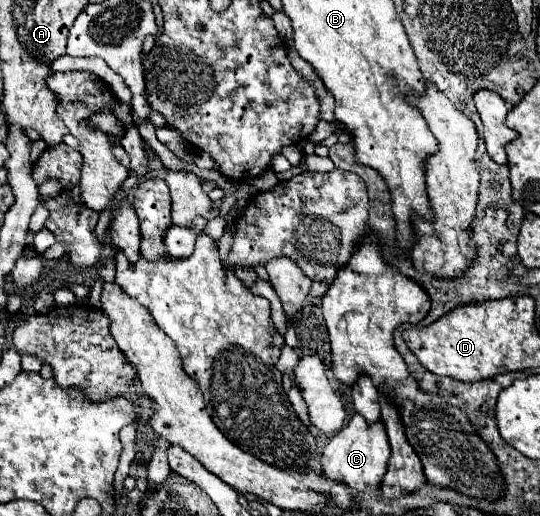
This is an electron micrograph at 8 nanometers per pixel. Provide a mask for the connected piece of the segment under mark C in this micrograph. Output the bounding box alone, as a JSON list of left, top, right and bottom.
[320,414,390,492]

